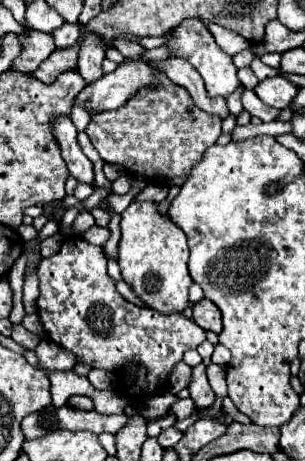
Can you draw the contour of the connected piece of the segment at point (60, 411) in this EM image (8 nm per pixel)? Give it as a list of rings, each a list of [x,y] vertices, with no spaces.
[[[49,405],[47,409],[39,409],[35,413],[29,413],[23,419],[23,437],[25,441],[35,441],[37,437],[43,437],[45,433],[51,431],[93,431],[93,433],[117,433],[123,425],[127,423],[125,415],[101,415],[97,411],[85,411],[77,407],[53,407]]]

